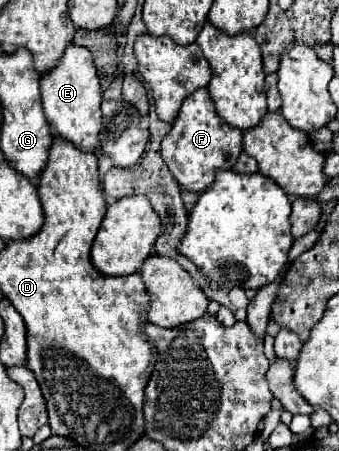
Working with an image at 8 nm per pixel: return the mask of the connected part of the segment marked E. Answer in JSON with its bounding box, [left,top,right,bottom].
[41,45,101,153]

